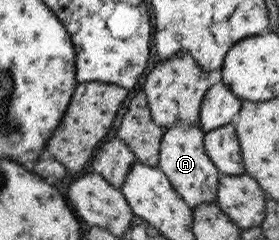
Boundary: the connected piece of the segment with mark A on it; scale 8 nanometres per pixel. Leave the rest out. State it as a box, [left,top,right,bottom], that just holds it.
[157,122,219,209]

